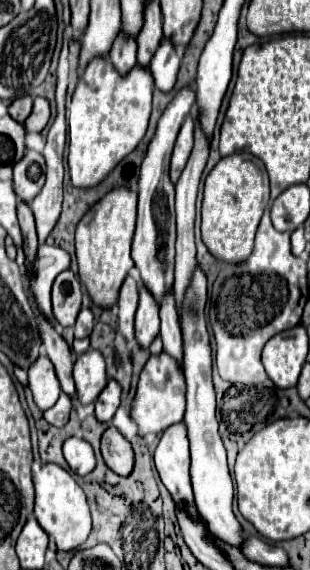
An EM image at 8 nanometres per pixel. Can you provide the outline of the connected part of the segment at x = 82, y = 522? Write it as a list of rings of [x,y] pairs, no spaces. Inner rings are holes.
[[[42,464],[34,468],[32,472],[34,478],[34,488],[36,488],[36,502],[34,502],[34,516],[44,528],[44,532],[56,542],[58,550],[74,550],[80,548],[80,544],[88,538],[90,534],[90,510],[86,504],[86,496],[82,488],[76,484],[76,480],[60,468],[58,464]]]

